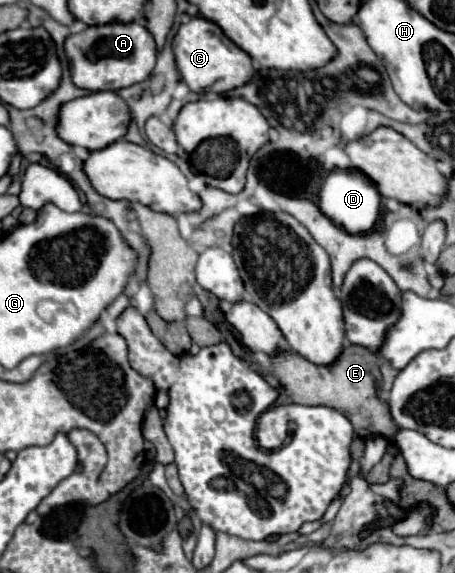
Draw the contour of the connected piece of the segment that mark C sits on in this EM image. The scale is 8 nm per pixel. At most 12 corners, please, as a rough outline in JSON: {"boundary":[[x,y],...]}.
{"boundary":[[194,17],[174,53],[196,93],[226,93],[254,75],[252,57]]}

